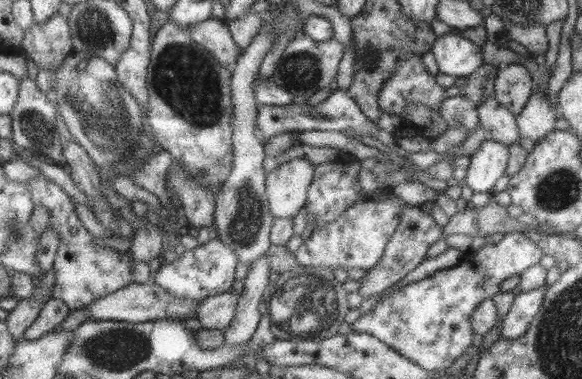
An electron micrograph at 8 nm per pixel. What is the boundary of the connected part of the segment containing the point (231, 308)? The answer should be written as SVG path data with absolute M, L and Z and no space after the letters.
M230 289L202 300L197 309L202 328L226 330L234 321L240 298Z

